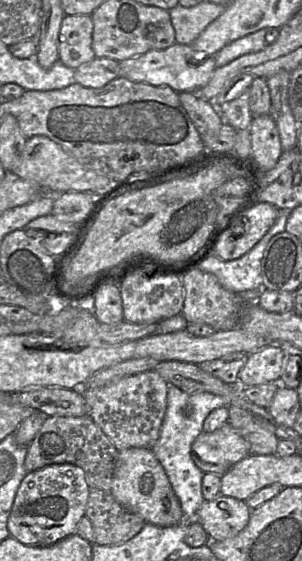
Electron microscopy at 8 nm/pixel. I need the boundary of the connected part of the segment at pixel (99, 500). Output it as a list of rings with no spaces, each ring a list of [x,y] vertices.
[[[88,415],[50,416],[29,444],[25,458],[27,473],[50,464],[63,463],[83,469],[89,489],[85,516],[93,525],[94,543],[98,545],[123,544],[136,536],[146,523],[139,515],[118,503],[112,494],[112,476],[118,452],[108,436]]]

